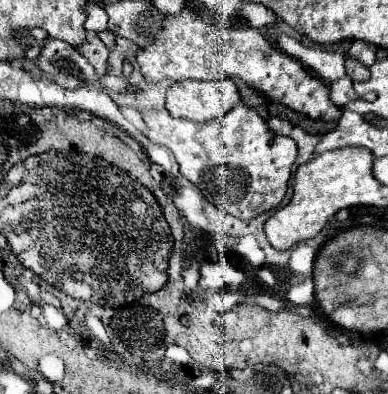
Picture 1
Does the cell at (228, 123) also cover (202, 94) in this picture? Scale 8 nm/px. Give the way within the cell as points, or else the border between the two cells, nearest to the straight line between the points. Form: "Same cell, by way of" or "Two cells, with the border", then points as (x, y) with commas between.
Two cells, with the border (165, 110), (175, 118), (206, 122), (220, 118), (226, 111), (237, 107), (242, 102)

